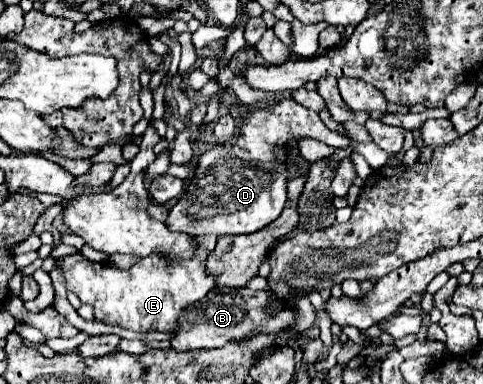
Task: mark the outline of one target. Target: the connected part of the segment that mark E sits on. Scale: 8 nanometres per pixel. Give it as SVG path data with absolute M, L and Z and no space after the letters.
M195 237L199 247L191 259L167 265L159 257L147 257L131 269L115 269L107 263L89 261L81 253L59 259L65 273L67 291L73 291L83 303L93 305L95 319L107 325L119 325L135 333L175 331L185 307L201 301L213 289L213 277L205 273L205 259L213 251L217 237Z

